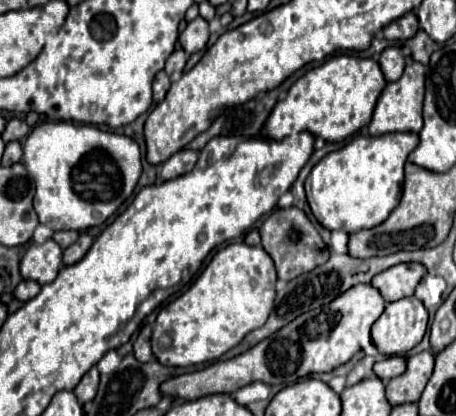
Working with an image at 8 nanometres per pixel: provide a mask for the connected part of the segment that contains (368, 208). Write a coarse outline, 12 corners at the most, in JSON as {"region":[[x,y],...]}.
{"region":[[415,133],[357,135],[305,193],[327,229],[377,227],[401,199]]}

